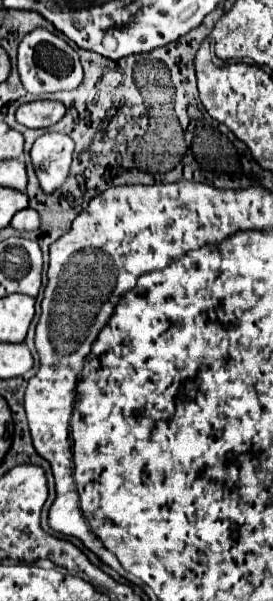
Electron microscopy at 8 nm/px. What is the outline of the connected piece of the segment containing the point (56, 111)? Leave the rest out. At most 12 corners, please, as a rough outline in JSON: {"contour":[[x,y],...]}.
{"contour":[[37,100],[17,110],[27,128],[49,128],[65,114],[61,102]]}

